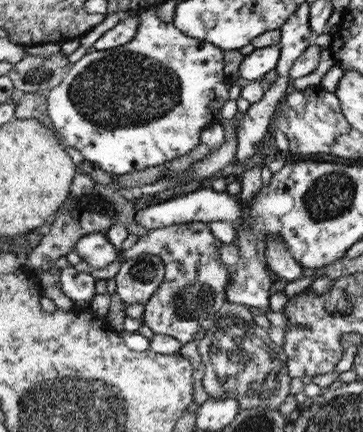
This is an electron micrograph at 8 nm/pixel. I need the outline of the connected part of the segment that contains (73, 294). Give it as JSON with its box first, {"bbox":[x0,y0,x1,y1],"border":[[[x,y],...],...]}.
{"bbox":[59,264,96,307],"border":[[[68,264],[61,269],[59,282],[63,294],[77,305],[82,303],[85,307],[88,307],[92,303],[93,296],[96,294],[96,279],[90,273]]]}

